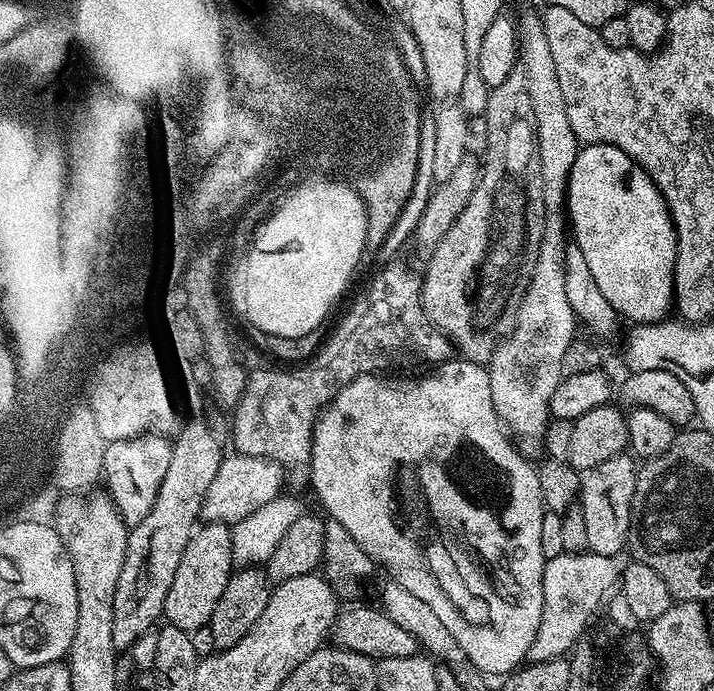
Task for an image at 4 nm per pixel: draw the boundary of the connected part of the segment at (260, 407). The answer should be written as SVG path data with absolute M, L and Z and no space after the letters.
M392 264L385 272L380 272L372 280L372 285L361 294L356 300L356 305L345 314L340 320L340 325L332 332L332 337L329 338L325 344L319 345L318 351L313 355L312 359L307 361L303 366L296 366L293 372L287 372L287 367L272 366L276 368L260 368L255 373L254 371L249 375L247 384L244 385L244 393L240 396L239 404L235 405L234 412L236 417L232 420L232 444L237 453L242 456L253 456L254 458L266 458L273 460L276 464L284 469L285 473L290 474L290 480L296 484L305 483L306 473L309 471L312 462L312 431L316 425L316 419L319 418L320 413L324 411L324 407L330 403L338 394L338 390L342 390L342 386L346 386L354 378L359 376L370 376L373 374L384 374L389 370L396 370L392 368L424 368L429 366L439 366L453 359L454 345L444 333L439 332L435 326L432 325L432 319L424 312L424 302L422 299L422 280L419 275L416 276L404 264Z

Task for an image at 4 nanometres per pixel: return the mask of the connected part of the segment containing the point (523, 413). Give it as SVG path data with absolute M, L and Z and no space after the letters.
M539 11L524 12L515 21L518 35L518 60L526 78L526 90L530 90L530 106L534 106L534 122L536 123L536 155L540 157L540 177L544 187L544 206L548 213L544 222L544 237L540 243L538 262L534 266L534 274L530 278L530 286L520 303L518 318L514 330L494 350L491 360L487 361L488 381L490 382L490 398L501 424L514 437L514 443L521 456L533 458L543 457L544 435L548 429L550 398L554 398L554 390L558 390L562 379L562 354L566 354L566 346L577 339L578 319L570 306L570 298L566 298L566 278L562 259L562 241L566 236L566 220L556 211L566 204L568 179L574 166L574 158L578 151L578 141L574 130L570 130L570 118L566 118L566 102L562 99L562 89L558 86L558 73L554 71L554 58L550 54L550 42L546 42L544 17Z

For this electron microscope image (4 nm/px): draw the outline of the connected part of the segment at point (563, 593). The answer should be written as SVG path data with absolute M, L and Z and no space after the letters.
M627 551L614 555L597 552L564 553L545 561L542 580L542 619L525 659L529 663L558 660L565 657L573 645L585 635L585 628L600 602L619 583L630 563Z

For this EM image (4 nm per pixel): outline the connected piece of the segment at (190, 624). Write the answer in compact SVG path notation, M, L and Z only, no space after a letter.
M205 523L204 529L192 536L182 558L174 580L166 594L163 619L169 625L181 628L189 634L200 628L207 628L214 614L214 606L218 606L218 598L222 598L222 590L226 590L226 582L232 576L232 529L226 524Z

